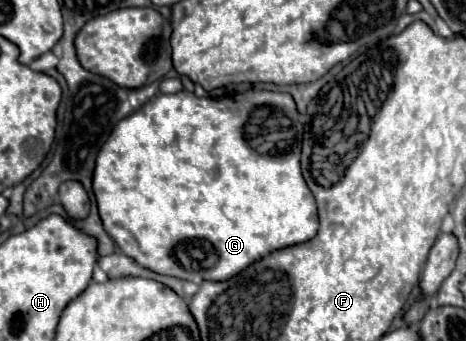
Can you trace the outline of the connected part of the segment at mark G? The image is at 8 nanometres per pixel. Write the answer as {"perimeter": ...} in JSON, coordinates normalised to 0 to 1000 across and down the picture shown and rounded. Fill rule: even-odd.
{"perimeter":[[[539,261],[526,273],[504,273],[466,290],[418,284],[418,273],[410,267],[384,267],[367,279],[341,273],[324,296],[315,296],[298,326],[260,349],[208,455],[208,484],[200,507],[200,566],[212,601],[221,666],[273,754],[281,754],[303,783],[315,783],[333,801],[367,806],[414,830],[496,818],[496,806],[509,806],[513,795],[521,795],[521,783],[534,783],[539,771],[556,765],[564,748],[577,748],[582,736],[607,724],[655,713],[659,701],[676,695],[676,677],[685,672],[680,601],[646,513],[646,478],[642,478],[646,408],[650,408],[650,361],[642,355],[642,326],[620,273]]]}

